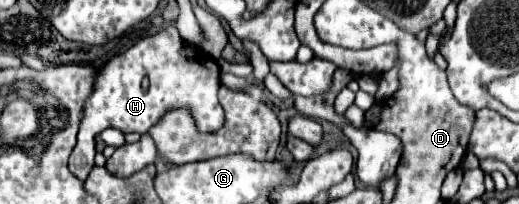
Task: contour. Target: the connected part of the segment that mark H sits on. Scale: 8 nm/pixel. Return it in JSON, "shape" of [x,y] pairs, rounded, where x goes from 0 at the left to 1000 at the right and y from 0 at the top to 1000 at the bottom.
{"shape":[[[328,108],[297,176],[266,196],[239,265],[208,294],[185,392],[173,480],[158,539],[150,696],[133,770],[131,819],[150,882],[166,882],[183,809],[183,672],[200,627],[227,627],[231,647],[277,657],[289,618],[331,539],[362,539],[382,647],[424,637],[435,598],[432,539],[420,500],[424,333],[416,294],[389,235],[355,216],[339,108]]]}

